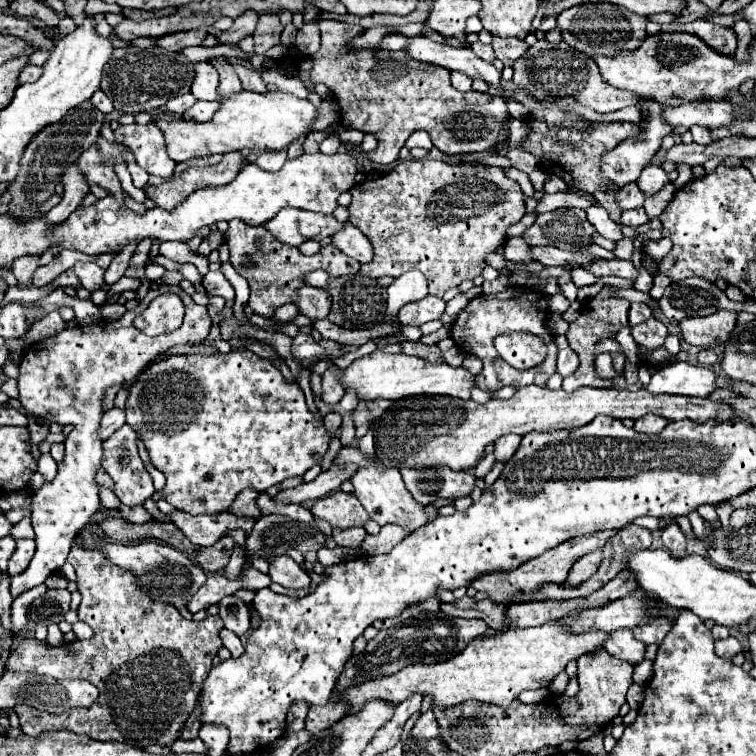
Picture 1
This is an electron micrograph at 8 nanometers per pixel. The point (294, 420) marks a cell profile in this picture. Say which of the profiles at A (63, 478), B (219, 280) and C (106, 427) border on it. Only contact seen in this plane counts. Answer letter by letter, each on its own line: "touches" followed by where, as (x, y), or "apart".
A: touches (142, 370)
B: apart
C: touches (125, 415)

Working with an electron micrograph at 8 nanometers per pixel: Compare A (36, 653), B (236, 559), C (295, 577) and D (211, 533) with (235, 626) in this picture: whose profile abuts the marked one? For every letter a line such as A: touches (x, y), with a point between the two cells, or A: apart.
A: touches (222, 620)
B: apart
C: apart
D: apart

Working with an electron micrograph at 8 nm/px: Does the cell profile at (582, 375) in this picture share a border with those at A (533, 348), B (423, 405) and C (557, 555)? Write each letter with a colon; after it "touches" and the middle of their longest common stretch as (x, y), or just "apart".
A: apart
B: touches (586, 386)
C: apart

